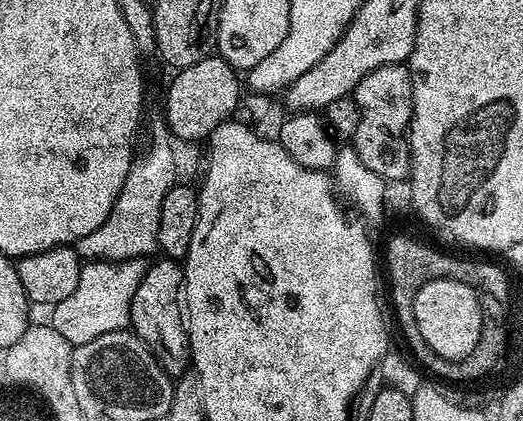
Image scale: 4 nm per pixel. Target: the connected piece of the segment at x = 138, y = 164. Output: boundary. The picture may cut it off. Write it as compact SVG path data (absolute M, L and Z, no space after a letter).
M165 138L158 139L143 155L141 152L131 163L128 177L116 197L116 205L112 205L112 213L108 213L108 221L104 221L100 229L88 233L88 237L80 237L76 245L79 259L83 261L107 259L109 263L119 263L153 256L158 251L160 205L164 205L168 189L175 187L178 182L169 142Z

